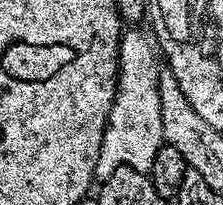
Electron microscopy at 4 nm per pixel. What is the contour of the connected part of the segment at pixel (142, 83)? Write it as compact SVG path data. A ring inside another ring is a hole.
M140 27L125 28L120 43L120 72L116 82L116 98L108 116L102 151L96 164L97 182L103 183L110 179L110 175L114 175L114 171L118 171L118 167L123 165L140 173L148 173L151 170L154 155L158 155L161 145L165 144L160 98L161 72L162 61L158 56L157 42L151 41Z

